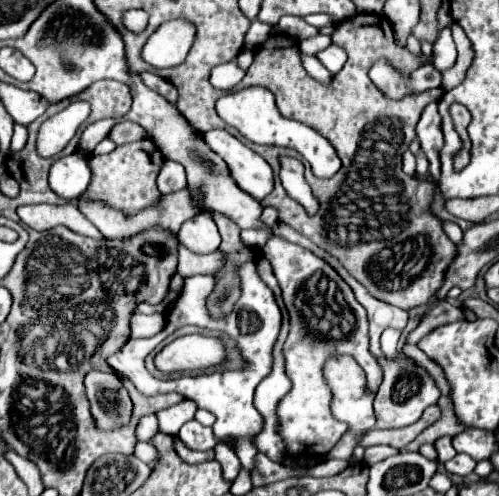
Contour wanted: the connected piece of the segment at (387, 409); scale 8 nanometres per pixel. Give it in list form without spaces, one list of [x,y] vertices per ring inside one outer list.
[[[402,352],[396,358],[376,358],[382,372],[384,372],[384,382],[374,398],[374,412],[376,412],[376,428],[402,428],[414,424],[422,412],[436,404],[440,398],[440,390],[436,388],[436,382],[432,376],[416,362],[412,362],[408,356]]]

